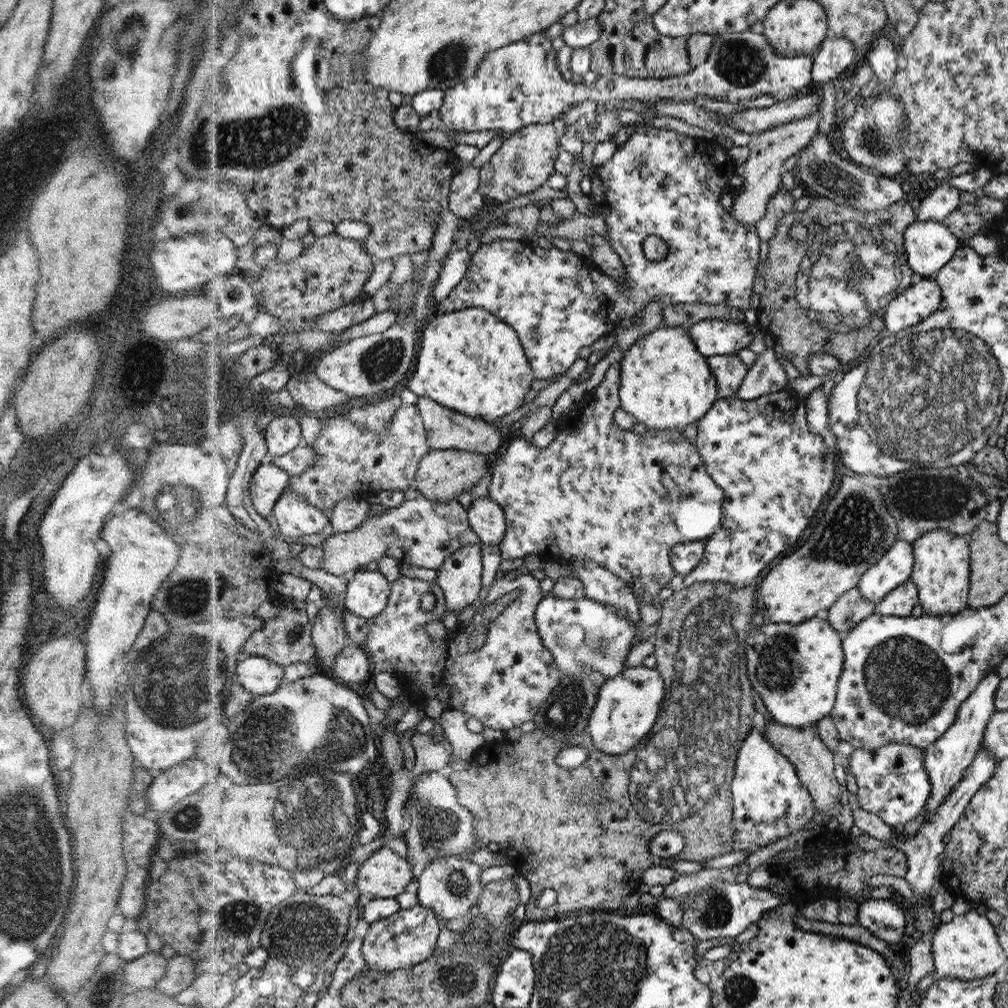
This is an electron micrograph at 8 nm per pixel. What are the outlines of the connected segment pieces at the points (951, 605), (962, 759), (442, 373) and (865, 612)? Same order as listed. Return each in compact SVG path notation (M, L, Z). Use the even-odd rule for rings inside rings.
M942 529L922 534L911 542L915 564L911 580L919 593L919 603L926 615L955 615L970 606L971 555L967 537Z
M994 671L988 673L988 677L984 677L980 681L979 687L975 689L970 698L964 701L954 726L927 749L926 769L927 775L931 779L931 796L927 800L926 822L936 815L940 804L943 804L945 798L950 796L957 784L963 780L967 768L971 766L975 756L980 752L987 724L996 712L995 698L1000 682L1001 678L998 673L994 673Z
M470 307L452 313L437 313L425 322L423 333L419 363L407 382L408 389L420 397L432 397L460 414L490 423L522 406L524 396L532 386L533 372L530 372L530 360L522 342L507 322L483 308Z
M854 587L851 591L845 592L824 616L831 623L832 628L846 634L874 613L875 606L873 602L865 600L863 593L858 592L857 587Z

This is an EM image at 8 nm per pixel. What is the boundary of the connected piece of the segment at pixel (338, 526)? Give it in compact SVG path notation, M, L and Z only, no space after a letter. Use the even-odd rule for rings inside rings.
M346 498L335 508L331 517L334 532L352 532L360 528L370 515L370 502L358 498Z

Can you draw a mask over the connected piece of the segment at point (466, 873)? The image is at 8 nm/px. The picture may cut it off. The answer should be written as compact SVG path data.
M459 856L437 858L419 878L419 897L421 904L436 912L441 924L448 920L460 921L470 912L475 912L484 884L480 881L483 869L470 859Z

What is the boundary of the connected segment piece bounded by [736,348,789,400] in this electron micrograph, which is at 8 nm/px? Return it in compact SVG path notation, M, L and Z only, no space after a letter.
M767 348L757 355L736 397L742 400L754 400L764 394L787 389L788 381L788 376L776 353L771 348Z

